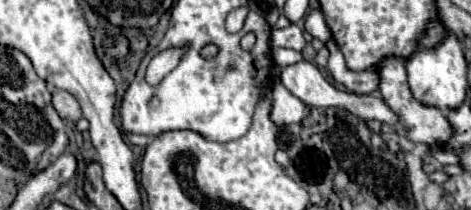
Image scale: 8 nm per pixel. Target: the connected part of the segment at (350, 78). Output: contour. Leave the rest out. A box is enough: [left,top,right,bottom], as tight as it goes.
[326,40,378,94]

